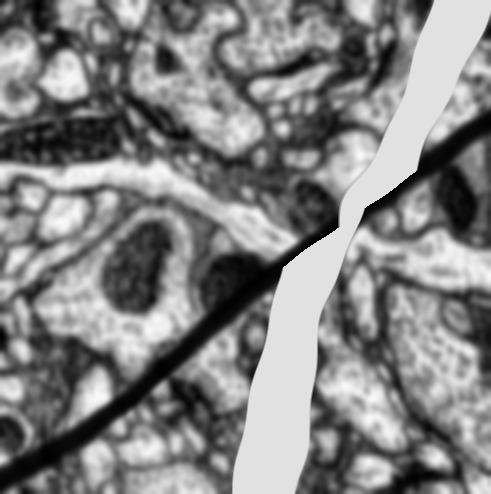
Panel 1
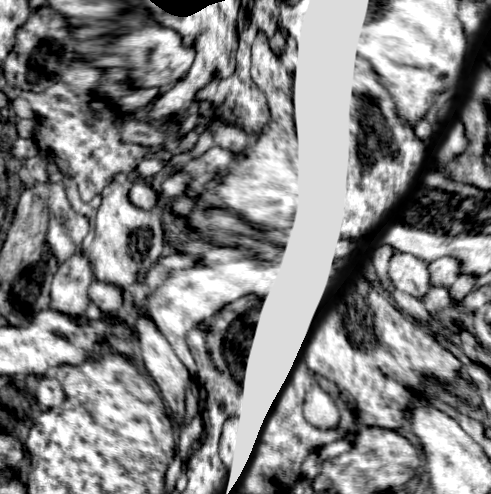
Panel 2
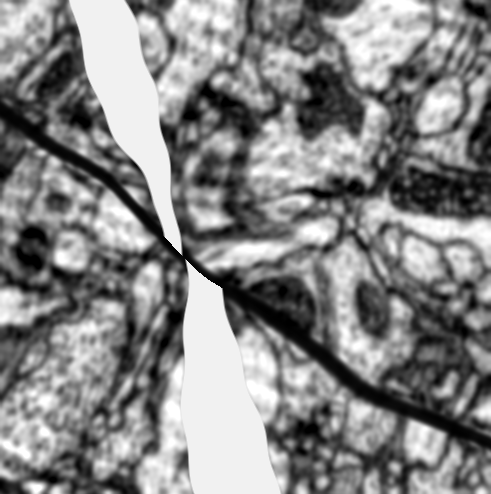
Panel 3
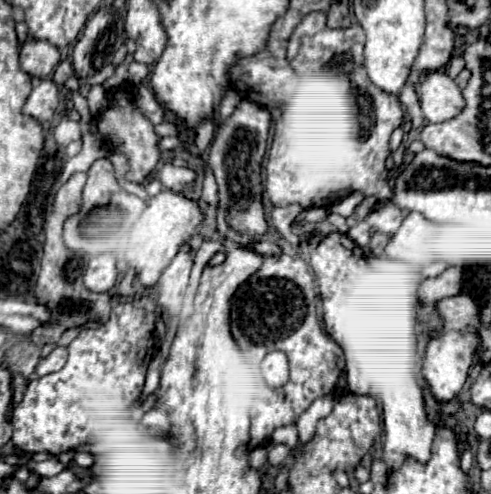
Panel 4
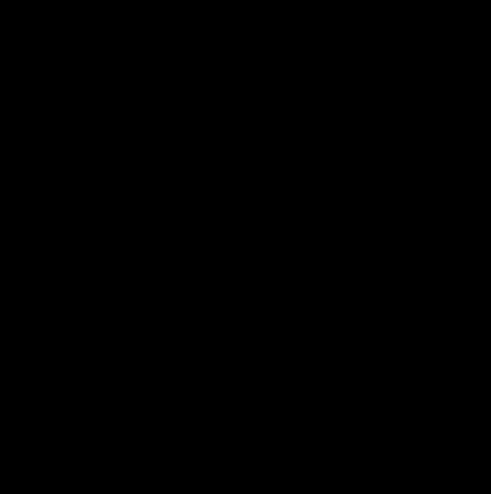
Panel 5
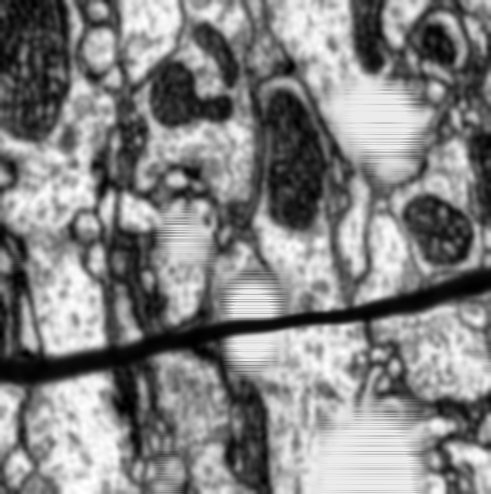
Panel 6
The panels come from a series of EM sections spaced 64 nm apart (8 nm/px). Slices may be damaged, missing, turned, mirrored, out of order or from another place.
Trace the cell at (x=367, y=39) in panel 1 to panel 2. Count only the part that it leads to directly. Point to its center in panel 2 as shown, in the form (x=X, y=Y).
(x=129, y=102)

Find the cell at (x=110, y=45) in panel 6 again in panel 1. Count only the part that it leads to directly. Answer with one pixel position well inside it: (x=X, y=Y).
(x=66, y=81)

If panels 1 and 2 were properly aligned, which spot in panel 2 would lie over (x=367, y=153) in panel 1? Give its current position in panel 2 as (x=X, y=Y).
(x=113, y=185)

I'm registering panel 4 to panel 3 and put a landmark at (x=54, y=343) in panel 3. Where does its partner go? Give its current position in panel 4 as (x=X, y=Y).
(x=77, y=349)

